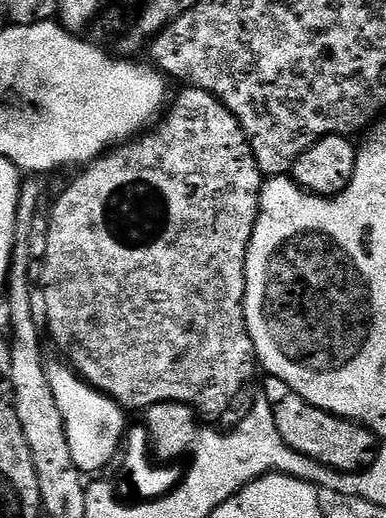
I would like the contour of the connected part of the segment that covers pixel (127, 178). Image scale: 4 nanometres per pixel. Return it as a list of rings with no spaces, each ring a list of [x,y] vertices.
[[[182,89],[185,90],[174,101],[172,98],[167,112],[152,128],[84,166],[78,172],[81,174],[62,191],[61,198],[49,213],[49,234],[45,237],[45,262],[41,265],[39,293],[45,296],[43,321],[47,326],[48,340],[50,337],[57,344],[69,368],[92,389],[104,393],[126,411],[144,411],[152,405],[174,401],[192,405],[202,418],[217,417],[228,411],[229,404],[240,395],[241,388],[252,379],[253,372],[259,369],[257,352],[245,322],[245,264],[261,210],[263,174],[255,163],[247,135],[235,114],[208,89]]]

